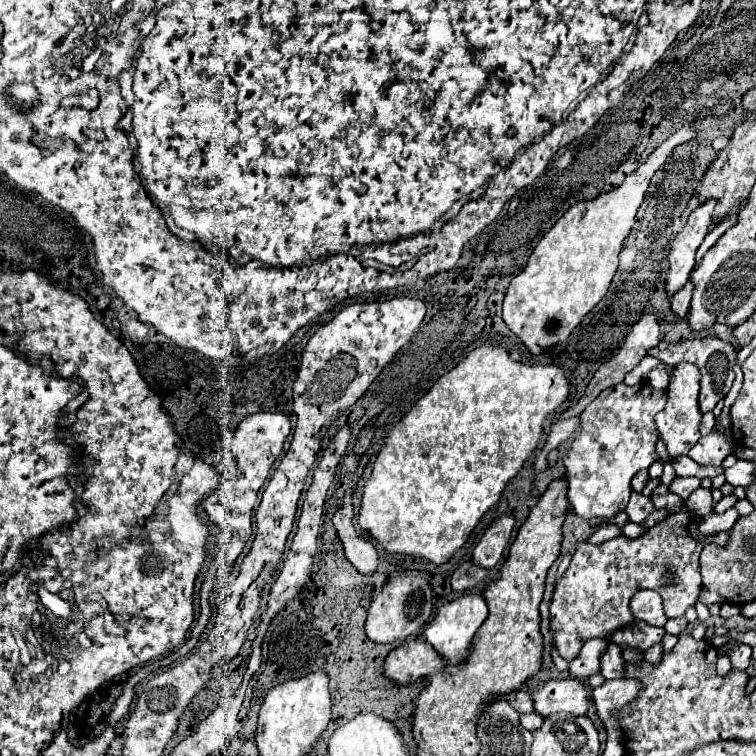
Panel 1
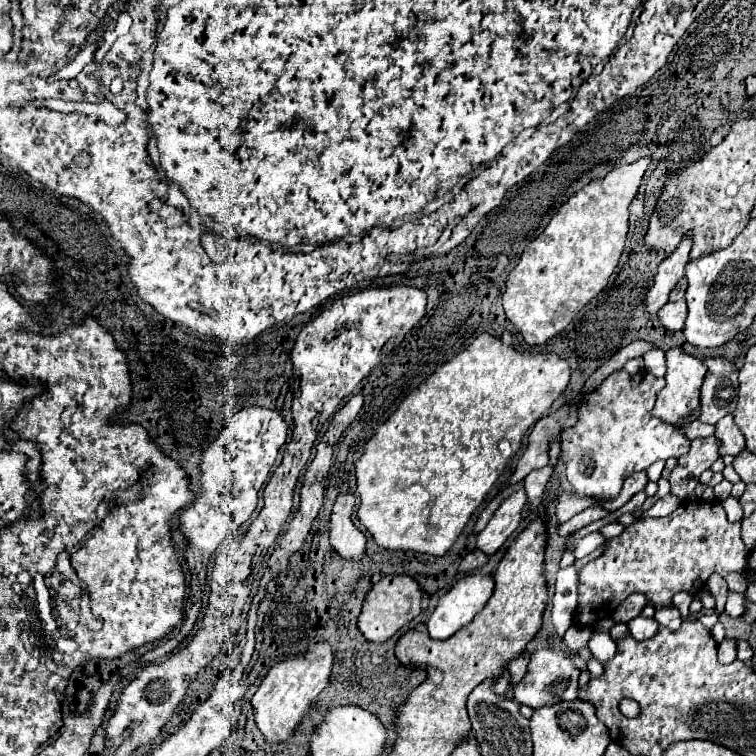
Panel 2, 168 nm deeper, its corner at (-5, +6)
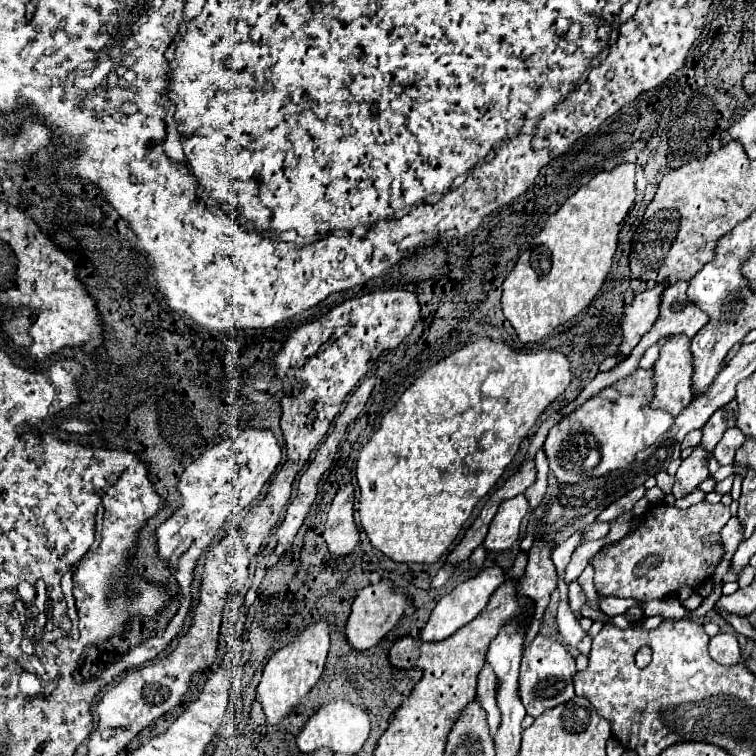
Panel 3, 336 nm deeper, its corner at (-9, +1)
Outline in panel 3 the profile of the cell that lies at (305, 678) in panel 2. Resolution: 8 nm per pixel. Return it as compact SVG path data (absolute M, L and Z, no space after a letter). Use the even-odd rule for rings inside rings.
M317 621L297 633L291 643L277 649L267 665L263 667L261 681L257 685L257 699L263 705L263 711L267 715L269 723L279 723L285 715L291 713L291 709L309 693L309 689L319 681L325 665L325 657L329 651L329 627L325 621Z

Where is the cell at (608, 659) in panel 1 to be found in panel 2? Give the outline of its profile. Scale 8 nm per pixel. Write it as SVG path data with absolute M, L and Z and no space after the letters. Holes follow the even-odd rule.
M595 630L595 636L591 636L589 650L591 650L593 658L597 658L601 664L607 664L617 654L617 642L609 636L609 632Z

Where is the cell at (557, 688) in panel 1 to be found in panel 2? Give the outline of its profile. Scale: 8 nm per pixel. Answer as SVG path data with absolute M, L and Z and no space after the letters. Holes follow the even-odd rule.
M541 648L531 656L527 676L515 686L515 700L519 704L541 708L545 704L557 704L557 702L569 702L577 698L577 680L579 670L571 664L571 658L559 650L559 648Z

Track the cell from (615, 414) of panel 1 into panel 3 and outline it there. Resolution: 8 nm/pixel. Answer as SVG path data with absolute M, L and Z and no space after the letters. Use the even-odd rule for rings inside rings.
M637 369L613 385L601 389L581 407L559 421L547 435L543 451L549 461L549 469L561 483L585 481L609 471L625 469L641 449L647 449L666 430L674 418L665 411L651 409L648 405L653 393L653 373L649 369Z

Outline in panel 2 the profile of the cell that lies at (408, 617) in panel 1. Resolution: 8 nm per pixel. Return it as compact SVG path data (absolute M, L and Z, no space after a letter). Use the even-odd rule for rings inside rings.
M407 574L383 576L377 584L373 584L369 594L365 596L365 602L363 602L357 626L359 626L359 630L363 632L363 636L369 642L385 642L401 626L405 626L407 622L411 622L415 616L421 614L421 610L423 610L423 606L421 606L423 596L425 596L423 588L411 576L407 576Z

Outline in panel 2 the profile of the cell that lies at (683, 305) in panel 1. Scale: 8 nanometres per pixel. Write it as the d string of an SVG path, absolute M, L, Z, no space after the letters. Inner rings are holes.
M683 278L677 288L671 292L669 302L659 310L659 320L663 328L667 330L683 330L685 318L687 318L687 304L685 304L685 290L687 290L687 280Z

